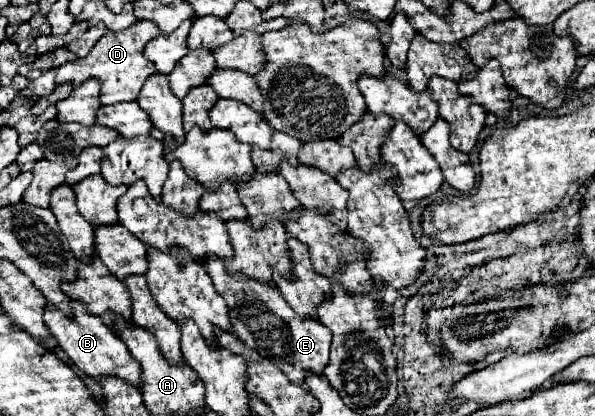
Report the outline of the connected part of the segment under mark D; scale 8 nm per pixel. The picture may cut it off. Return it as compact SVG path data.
M140 20L136 24L132 24L126 30L120 32L106 32L90 50L88 56L78 58L70 64L62 64L56 68L56 84L62 82L70 82L74 86L80 86L84 80L88 78L98 78L102 84L102 92L100 92L100 102L102 104L118 104L124 100L136 100L146 78L150 74L154 74L154 64L150 64L150 60L144 58L144 46L148 40L156 38L160 34L158 26L154 22L148 20Z

